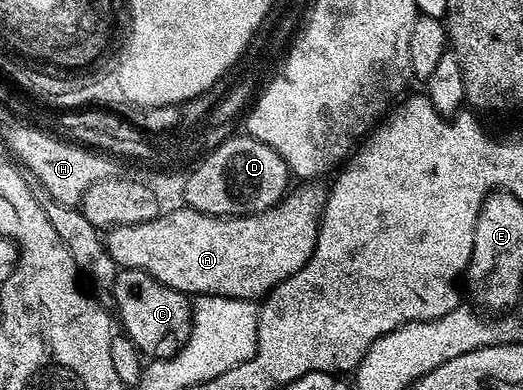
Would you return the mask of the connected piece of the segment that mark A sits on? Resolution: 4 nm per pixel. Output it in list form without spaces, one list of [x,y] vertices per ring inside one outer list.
[[[319,182],[292,187],[279,203],[250,215],[210,216],[188,206],[149,222],[117,226],[105,236],[107,253],[120,269],[136,268],[191,298],[223,296],[228,302],[255,300],[297,274],[315,249],[328,189]]]

